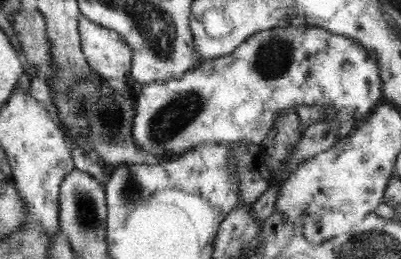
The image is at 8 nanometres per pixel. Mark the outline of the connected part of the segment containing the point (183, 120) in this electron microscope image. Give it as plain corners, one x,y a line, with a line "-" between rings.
289,24
279,26
274,29
269,29
257,33
247,39
243,44
239,45
233,53
226,56
221,56
215,59
207,59
201,61
199,66
191,70
183,77
169,79
167,81
155,81
149,85
143,85
141,92
136,95
135,115
132,121
132,136
133,141
147,153
152,153
160,158
169,155
179,155
185,153
187,149
205,145
205,143
226,143
226,142
243,142
245,144
255,143
261,145
265,136
273,127
274,119
284,110
297,110
297,105
321,105
335,106
339,113
344,113
346,117
353,117
356,121
363,121
371,110
376,108
381,99
383,99
381,76
379,76
379,64
375,60
375,53
363,48
359,41
353,41
349,37
328,32
319,26
307,26
306,24

